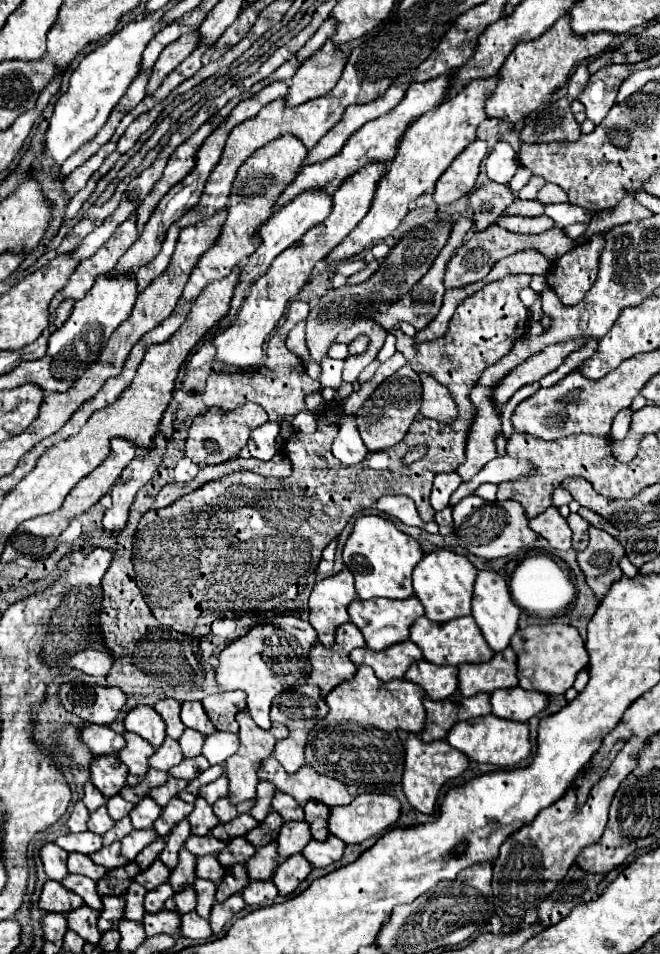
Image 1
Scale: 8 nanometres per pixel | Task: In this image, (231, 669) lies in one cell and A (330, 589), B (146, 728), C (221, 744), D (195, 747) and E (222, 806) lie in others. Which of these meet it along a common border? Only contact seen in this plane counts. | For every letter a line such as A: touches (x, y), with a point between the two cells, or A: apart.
A: touches (314, 629)
B: apart
C: apart
D: apart
E: apart

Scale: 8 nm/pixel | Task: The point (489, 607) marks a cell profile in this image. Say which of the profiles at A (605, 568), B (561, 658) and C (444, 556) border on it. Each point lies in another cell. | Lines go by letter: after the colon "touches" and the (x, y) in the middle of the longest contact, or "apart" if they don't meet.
A: apart
B: touches (512, 636)
C: touches (472, 593)

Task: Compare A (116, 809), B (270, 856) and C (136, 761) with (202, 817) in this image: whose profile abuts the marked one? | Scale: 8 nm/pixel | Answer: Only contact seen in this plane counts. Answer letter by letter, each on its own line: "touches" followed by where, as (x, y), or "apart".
A: apart
B: apart
C: apart

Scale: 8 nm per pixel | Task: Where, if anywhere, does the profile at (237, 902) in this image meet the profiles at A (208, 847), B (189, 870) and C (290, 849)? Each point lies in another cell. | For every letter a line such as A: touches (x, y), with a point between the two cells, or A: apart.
A: apart
B: apart
C: apart

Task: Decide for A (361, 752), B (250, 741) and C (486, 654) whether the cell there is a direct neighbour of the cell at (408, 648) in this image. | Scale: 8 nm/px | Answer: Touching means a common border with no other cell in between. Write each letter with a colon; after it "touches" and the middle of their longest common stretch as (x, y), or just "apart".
A: touches (376, 676)
B: apart
C: touches (418, 647)

